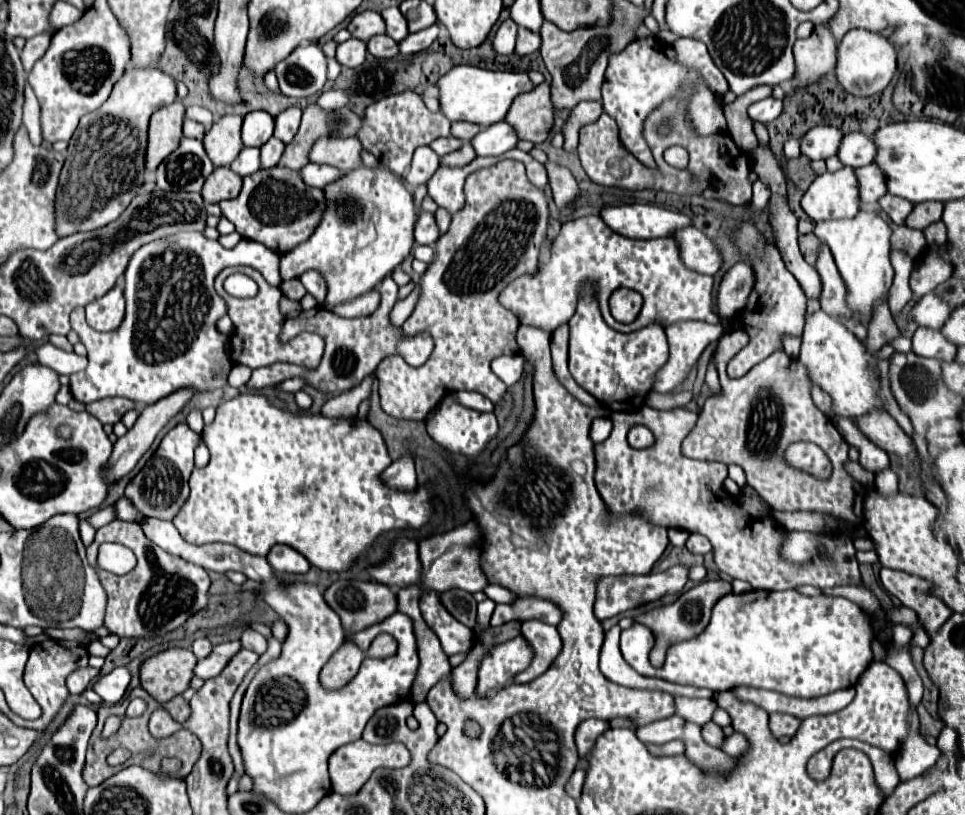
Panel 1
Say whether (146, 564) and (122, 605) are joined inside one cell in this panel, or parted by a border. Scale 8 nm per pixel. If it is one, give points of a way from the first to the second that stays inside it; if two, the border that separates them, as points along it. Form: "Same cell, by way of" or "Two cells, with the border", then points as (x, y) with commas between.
Same cell, by way of (138, 586)

